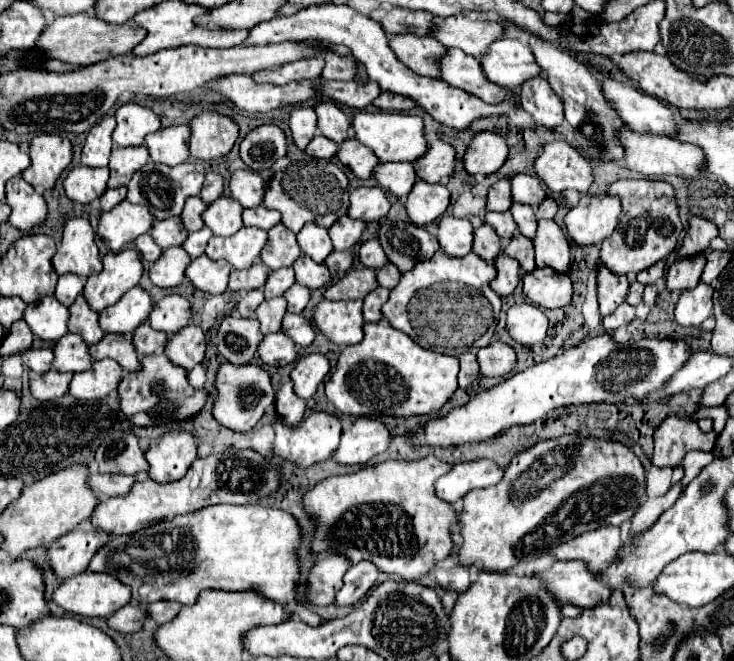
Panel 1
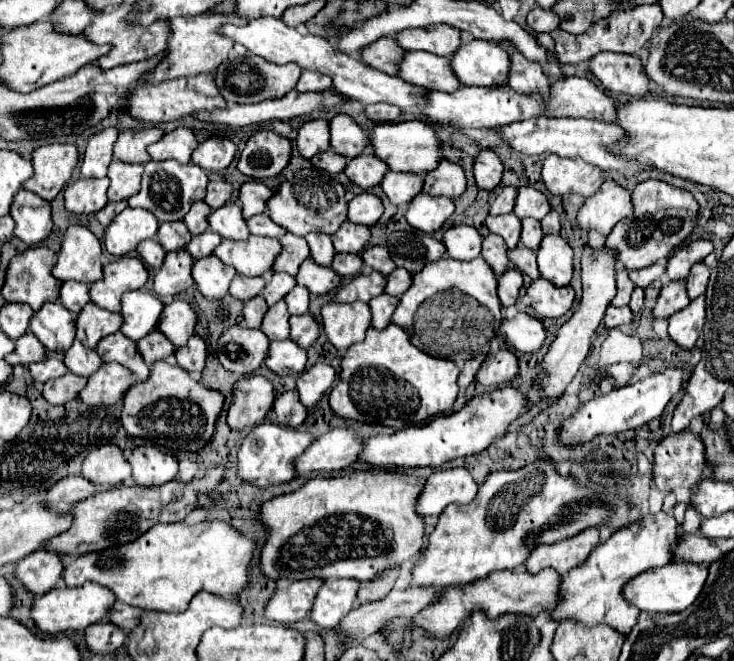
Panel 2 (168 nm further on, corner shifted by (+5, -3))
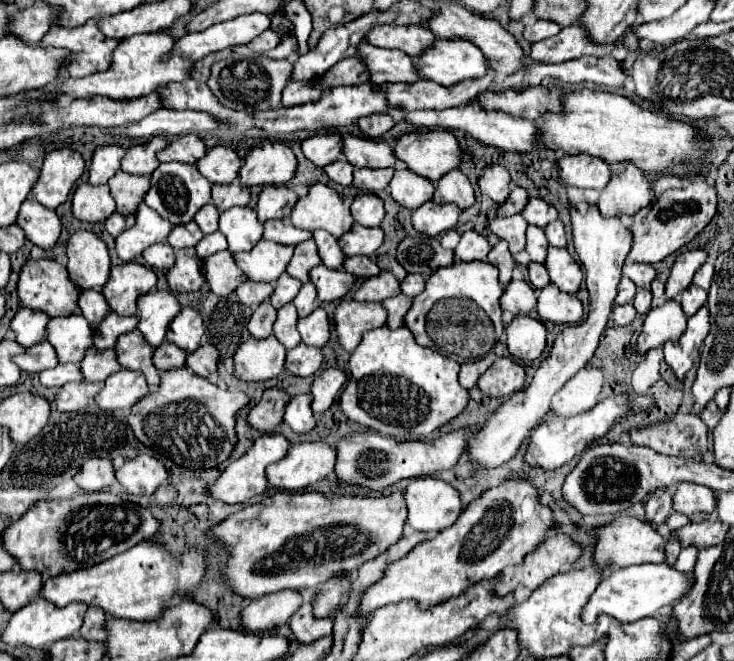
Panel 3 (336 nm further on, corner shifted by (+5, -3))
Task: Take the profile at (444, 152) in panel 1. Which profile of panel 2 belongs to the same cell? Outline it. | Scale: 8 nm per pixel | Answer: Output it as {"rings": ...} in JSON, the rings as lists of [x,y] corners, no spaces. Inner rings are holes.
{"rings":[[[443,159],[439,163],[439,169],[433,169],[431,173],[425,175],[425,193],[433,195],[433,197],[449,197],[449,199],[457,199],[465,193],[467,181],[463,175],[463,169],[455,163],[449,163],[447,159]]]}

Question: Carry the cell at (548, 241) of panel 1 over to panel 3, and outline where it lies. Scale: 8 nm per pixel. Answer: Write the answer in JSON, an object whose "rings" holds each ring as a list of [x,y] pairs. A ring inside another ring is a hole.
{"rings":[[[549,247],[547,259],[543,265],[545,265],[553,285],[557,285],[565,293],[577,293],[577,289],[583,281],[583,271],[565,247],[563,249]]]}

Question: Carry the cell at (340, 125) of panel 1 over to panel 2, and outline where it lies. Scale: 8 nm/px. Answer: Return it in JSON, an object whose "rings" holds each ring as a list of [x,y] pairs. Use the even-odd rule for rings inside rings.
{"rings":[[[335,115],[329,121],[331,127],[331,149],[343,157],[357,157],[363,153],[367,145],[371,145],[371,137],[349,117]]]}

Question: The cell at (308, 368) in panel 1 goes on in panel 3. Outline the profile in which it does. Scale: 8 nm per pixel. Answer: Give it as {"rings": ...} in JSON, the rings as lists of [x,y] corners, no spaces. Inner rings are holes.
{"rings":[[[323,369],[315,375],[313,383],[311,383],[311,395],[313,395],[313,411],[317,415],[325,413],[331,403],[337,399],[341,387],[345,385],[347,381],[347,375],[341,371],[341,369]]]}

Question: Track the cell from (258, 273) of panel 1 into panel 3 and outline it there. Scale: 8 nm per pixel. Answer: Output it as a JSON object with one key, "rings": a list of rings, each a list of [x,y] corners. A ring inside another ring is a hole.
{"rings":[[[245,281],[243,285],[237,287],[237,297],[243,305],[259,305],[263,301],[267,301],[273,293],[273,285],[271,283],[255,283],[255,281]]]}

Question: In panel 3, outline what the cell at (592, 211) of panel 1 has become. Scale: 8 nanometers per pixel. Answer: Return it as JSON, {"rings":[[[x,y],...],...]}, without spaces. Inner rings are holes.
{"rings":[[[621,163],[613,167],[621,167],[621,171],[611,173],[611,181],[603,189],[597,207],[603,217],[635,215],[639,209],[647,207],[653,197],[649,181],[643,177],[641,169],[631,163]]]}

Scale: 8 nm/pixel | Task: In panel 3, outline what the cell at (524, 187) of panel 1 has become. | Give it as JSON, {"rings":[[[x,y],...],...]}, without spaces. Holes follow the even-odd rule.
{"rings":[[[529,197],[525,209],[523,209],[523,219],[529,223],[529,225],[537,225],[537,227],[545,227],[547,223],[555,221],[557,219],[557,209],[549,203],[545,203],[543,199],[539,197]]]}

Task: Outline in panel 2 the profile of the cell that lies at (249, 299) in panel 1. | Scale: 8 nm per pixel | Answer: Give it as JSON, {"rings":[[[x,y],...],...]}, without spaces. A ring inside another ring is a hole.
{"rings":[[[261,295],[259,297],[253,297],[251,301],[247,301],[245,303],[245,309],[243,309],[243,313],[245,313],[245,325],[249,329],[261,327],[261,321],[263,321],[267,309],[269,307],[267,307],[267,303],[265,303],[265,299]]]}

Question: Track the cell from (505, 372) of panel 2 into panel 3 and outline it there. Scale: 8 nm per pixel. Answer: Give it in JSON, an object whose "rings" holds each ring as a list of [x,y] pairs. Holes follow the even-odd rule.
{"rings":[[[499,357],[493,365],[479,377],[477,385],[487,397],[507,397],[525,383],[525,369],[521,363],[509,357]]]}

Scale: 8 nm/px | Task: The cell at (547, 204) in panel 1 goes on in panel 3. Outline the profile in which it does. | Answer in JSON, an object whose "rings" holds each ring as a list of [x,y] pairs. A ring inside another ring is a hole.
{"rings":[[[561,219],[551,221],[551,225],[545,227],[545,235],[547,235],[549,245],[553,245],[553,247],[565,247],[565,229],[563,229]]]}

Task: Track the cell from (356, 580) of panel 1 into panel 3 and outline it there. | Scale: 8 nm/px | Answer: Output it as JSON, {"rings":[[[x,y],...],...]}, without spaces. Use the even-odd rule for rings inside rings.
{"rings":[[[311,599],[303,601],[299,611],[293,613],[289,625],[291,625],[295,637],[301,643],[311,643],[311,641],[315,641],[319,637],[331,635],[331,631],[333,631],[331,617],[323,617],[323,621],[315,621],[315,617],[311,617]]]}

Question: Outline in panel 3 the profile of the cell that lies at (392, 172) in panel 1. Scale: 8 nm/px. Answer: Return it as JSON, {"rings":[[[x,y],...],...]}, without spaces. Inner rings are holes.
{"rings":[[[399,169],[393,175],[387,191],[401,207],[417,209],[419,205],[423,205],[425,201],[429,201],[433,197],[435,185],[431,181],[427,181],[425,177],[411,173],[409,169]]]}

